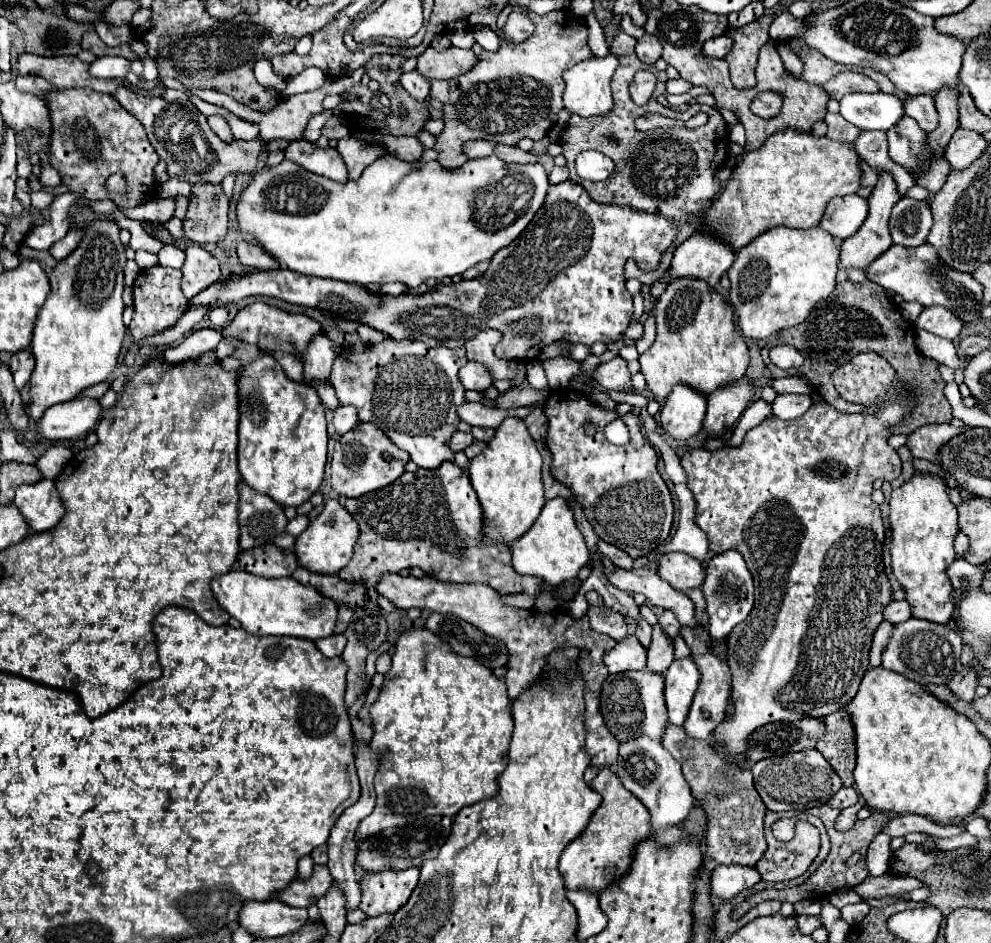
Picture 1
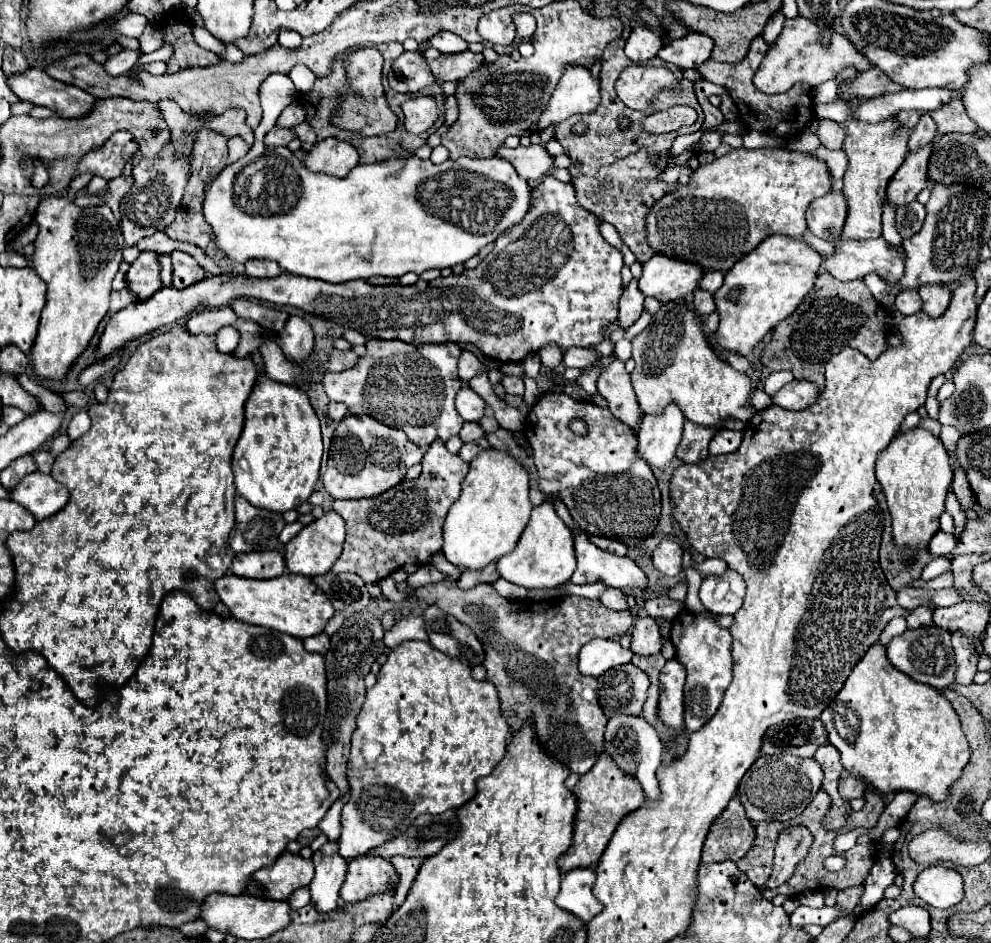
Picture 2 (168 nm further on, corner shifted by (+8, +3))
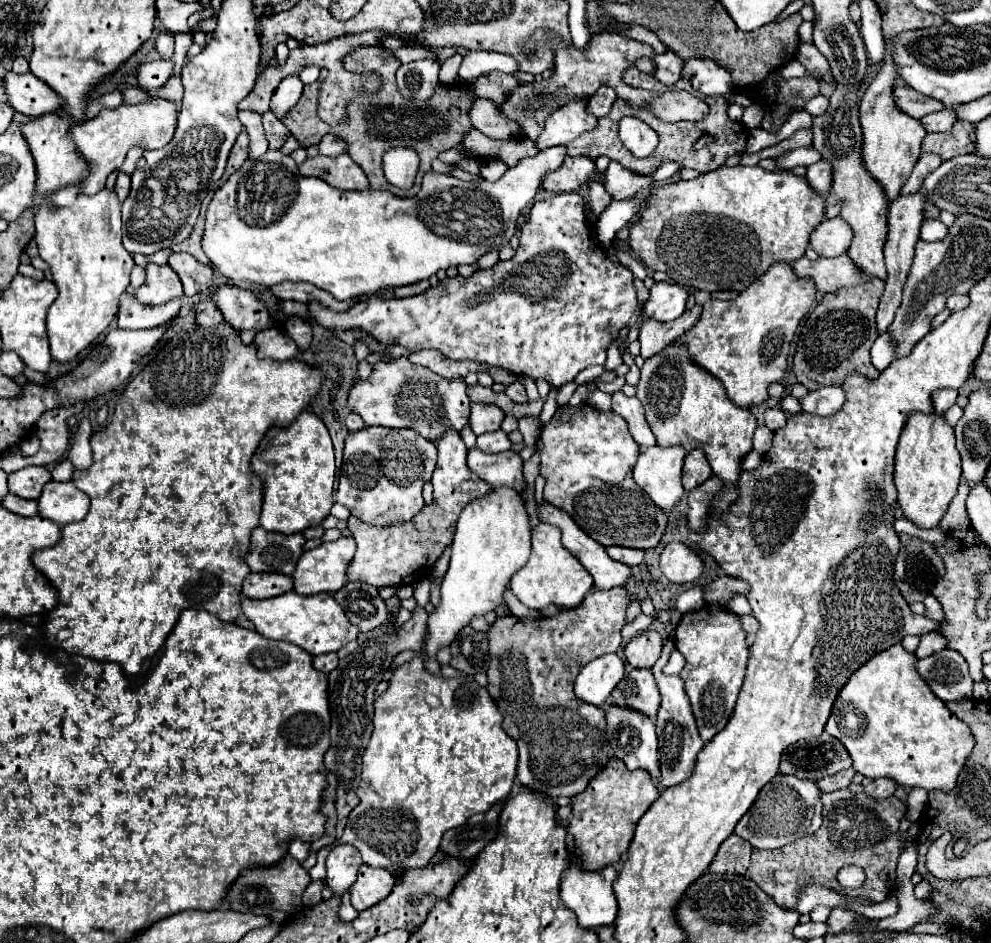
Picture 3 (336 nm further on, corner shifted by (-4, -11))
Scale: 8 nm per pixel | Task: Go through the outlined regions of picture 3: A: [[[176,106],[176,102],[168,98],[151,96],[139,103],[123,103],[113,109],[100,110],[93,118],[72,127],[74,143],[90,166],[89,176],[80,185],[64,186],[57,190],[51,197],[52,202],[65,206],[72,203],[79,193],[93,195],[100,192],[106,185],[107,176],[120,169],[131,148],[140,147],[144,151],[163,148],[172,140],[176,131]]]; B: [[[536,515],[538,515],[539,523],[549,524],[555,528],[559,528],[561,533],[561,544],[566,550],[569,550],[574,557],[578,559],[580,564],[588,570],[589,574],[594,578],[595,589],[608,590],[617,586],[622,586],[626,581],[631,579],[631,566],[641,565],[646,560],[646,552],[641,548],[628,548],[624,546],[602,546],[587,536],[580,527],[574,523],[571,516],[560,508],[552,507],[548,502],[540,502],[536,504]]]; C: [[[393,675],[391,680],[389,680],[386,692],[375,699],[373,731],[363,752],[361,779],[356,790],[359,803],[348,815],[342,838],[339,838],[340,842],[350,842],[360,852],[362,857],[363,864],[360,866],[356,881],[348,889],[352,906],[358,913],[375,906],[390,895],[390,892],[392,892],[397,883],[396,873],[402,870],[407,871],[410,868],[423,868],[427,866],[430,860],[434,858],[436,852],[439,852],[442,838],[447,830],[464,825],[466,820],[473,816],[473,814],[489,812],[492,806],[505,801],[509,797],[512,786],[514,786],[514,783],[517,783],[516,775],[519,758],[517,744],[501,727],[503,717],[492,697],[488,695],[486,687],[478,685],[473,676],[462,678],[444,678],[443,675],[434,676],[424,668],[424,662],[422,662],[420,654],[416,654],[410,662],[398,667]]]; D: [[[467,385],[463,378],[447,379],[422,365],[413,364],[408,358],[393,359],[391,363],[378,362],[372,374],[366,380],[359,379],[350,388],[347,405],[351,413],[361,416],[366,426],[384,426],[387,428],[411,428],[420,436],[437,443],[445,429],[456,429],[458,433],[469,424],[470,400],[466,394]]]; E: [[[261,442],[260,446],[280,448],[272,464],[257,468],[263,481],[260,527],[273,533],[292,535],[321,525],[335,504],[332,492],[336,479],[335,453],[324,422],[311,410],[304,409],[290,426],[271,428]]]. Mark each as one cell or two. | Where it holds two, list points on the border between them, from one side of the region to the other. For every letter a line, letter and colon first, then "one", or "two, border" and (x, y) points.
A: one
B: two, border (606, 547), (605, 551), (612, 558), (629, 567)
C: two, border (363, 864), (368, 863), (372, 866), (386, 867), (395, 873)
D: one
E: one

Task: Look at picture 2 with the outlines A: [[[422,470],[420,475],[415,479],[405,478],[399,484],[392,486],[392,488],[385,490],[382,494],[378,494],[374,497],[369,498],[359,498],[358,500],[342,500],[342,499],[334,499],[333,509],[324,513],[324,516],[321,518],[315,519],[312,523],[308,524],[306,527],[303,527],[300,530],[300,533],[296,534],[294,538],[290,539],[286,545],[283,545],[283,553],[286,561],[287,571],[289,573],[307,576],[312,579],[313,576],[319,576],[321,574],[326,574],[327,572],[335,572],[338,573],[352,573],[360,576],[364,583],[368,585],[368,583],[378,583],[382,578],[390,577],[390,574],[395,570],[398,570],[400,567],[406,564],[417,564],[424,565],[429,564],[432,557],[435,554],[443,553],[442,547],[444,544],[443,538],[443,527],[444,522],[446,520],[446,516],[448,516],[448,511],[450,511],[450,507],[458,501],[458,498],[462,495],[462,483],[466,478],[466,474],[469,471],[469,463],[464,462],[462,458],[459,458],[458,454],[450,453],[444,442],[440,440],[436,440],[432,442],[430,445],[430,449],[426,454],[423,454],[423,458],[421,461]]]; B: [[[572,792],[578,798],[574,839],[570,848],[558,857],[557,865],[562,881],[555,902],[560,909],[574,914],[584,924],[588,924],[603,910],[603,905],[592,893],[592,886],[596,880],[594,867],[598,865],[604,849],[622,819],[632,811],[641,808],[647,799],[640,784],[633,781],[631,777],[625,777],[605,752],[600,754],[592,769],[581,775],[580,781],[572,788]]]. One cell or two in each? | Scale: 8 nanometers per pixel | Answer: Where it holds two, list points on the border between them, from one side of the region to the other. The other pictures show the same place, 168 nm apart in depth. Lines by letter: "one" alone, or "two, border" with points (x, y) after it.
A: two, border (332, 509), (345, 521), (345, 534), (341, 552), (331, 566), (331, 571)
B: two, border (593, 868), (591, 866), (579, 867), (561, 873)

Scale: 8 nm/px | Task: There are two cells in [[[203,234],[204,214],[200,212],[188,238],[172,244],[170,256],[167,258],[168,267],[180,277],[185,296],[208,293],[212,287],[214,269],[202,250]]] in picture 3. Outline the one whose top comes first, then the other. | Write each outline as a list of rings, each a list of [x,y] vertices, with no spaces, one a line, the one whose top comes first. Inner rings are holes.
[[[199,213],[196,221],[196,225],[193,226],[192,232],[188,235],[188,238],[181,240],[177,244],[172,244],[171,253],[187,253],[192,254],[196,260],[204,264],[210,264],[208,256],[205,256],[204,250],[202,250],[201,241],[204,234],[204,214]]]
[[[170,253],[167,265],[180,277],[185,296],[208,293],[212,287],[213,267],[187,253]]]

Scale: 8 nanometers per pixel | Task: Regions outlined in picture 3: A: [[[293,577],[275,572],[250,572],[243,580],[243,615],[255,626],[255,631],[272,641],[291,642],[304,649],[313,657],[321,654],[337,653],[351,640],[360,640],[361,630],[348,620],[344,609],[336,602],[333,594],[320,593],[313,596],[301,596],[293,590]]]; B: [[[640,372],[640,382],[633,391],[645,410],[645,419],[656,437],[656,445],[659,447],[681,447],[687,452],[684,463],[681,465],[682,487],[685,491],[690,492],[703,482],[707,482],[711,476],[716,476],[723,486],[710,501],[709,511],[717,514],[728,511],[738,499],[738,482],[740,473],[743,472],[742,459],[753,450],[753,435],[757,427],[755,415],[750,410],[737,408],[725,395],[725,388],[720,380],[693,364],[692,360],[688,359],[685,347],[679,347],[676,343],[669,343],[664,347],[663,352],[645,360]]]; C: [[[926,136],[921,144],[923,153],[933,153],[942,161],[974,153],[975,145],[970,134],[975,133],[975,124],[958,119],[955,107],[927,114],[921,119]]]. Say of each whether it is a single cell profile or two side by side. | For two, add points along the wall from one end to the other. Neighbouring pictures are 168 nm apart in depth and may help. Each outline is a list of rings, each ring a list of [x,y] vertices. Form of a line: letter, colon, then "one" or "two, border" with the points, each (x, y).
A: two, border (292, 590), (276, 595), (273, 598), (255, 599), (243, 597)
B: two, border (687, 452), (692, 449), (699, 449), (705, 457), (712, 475)
C: two, border (957, 118), (947, 130), (928, 131), (926, 133)

